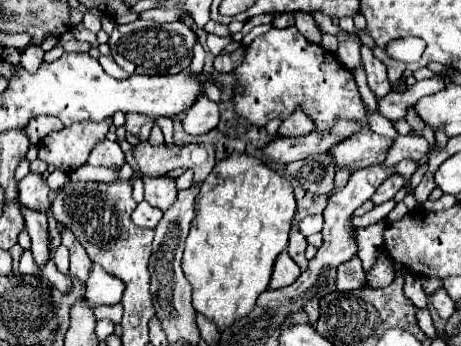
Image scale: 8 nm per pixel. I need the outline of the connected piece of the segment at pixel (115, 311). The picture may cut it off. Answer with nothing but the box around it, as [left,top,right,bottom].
[96,303,122,323]

